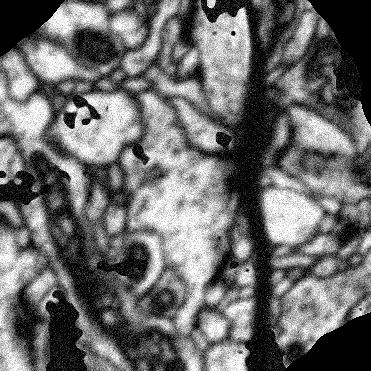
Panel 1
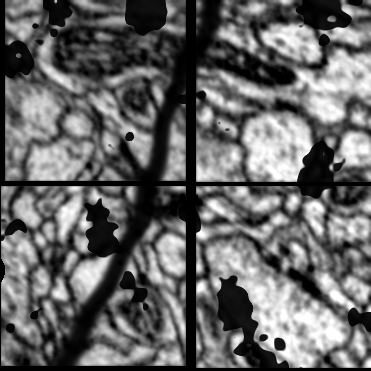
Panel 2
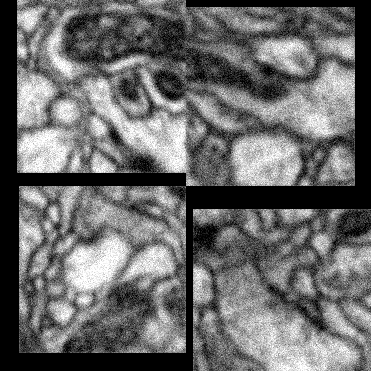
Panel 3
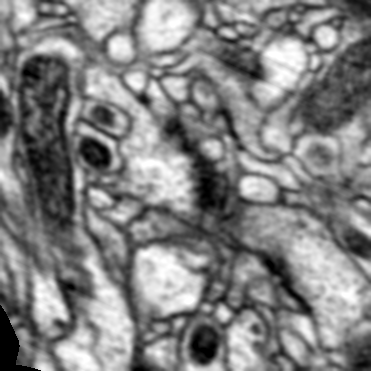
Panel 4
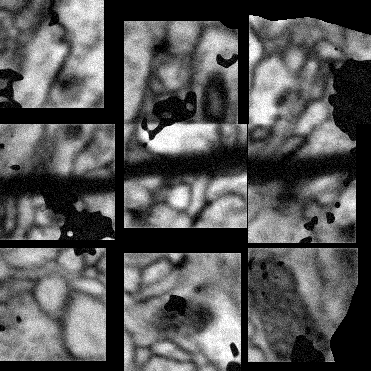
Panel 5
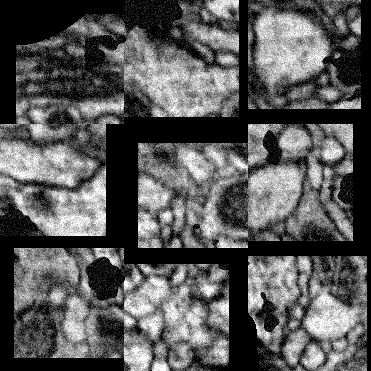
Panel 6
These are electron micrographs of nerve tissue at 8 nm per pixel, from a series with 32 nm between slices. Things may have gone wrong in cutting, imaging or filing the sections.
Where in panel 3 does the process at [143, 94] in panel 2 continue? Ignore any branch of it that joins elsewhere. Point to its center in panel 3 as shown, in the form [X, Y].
[129, 92]

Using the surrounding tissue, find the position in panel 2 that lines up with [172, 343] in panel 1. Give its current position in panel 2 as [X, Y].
[89, 75]

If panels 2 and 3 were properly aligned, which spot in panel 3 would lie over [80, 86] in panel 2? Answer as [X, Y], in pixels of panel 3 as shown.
[78, 74]

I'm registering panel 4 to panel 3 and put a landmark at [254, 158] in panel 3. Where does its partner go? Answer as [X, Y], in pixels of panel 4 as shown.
[153, 272]

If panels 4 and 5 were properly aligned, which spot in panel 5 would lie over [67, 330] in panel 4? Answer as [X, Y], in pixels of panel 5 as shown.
[69, 36]

